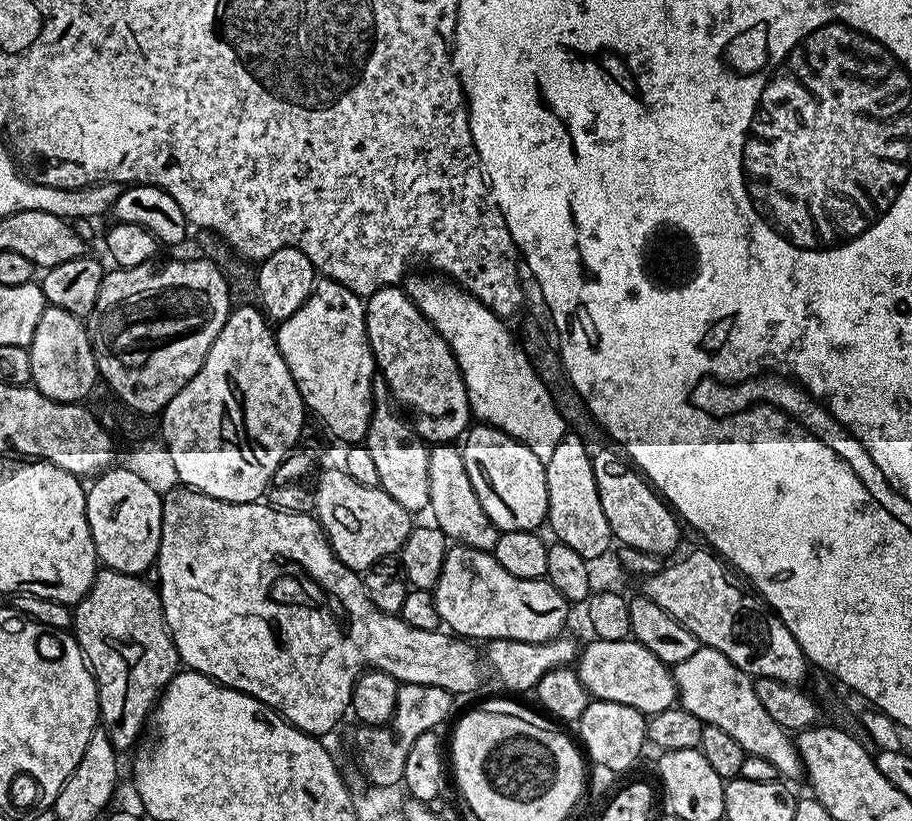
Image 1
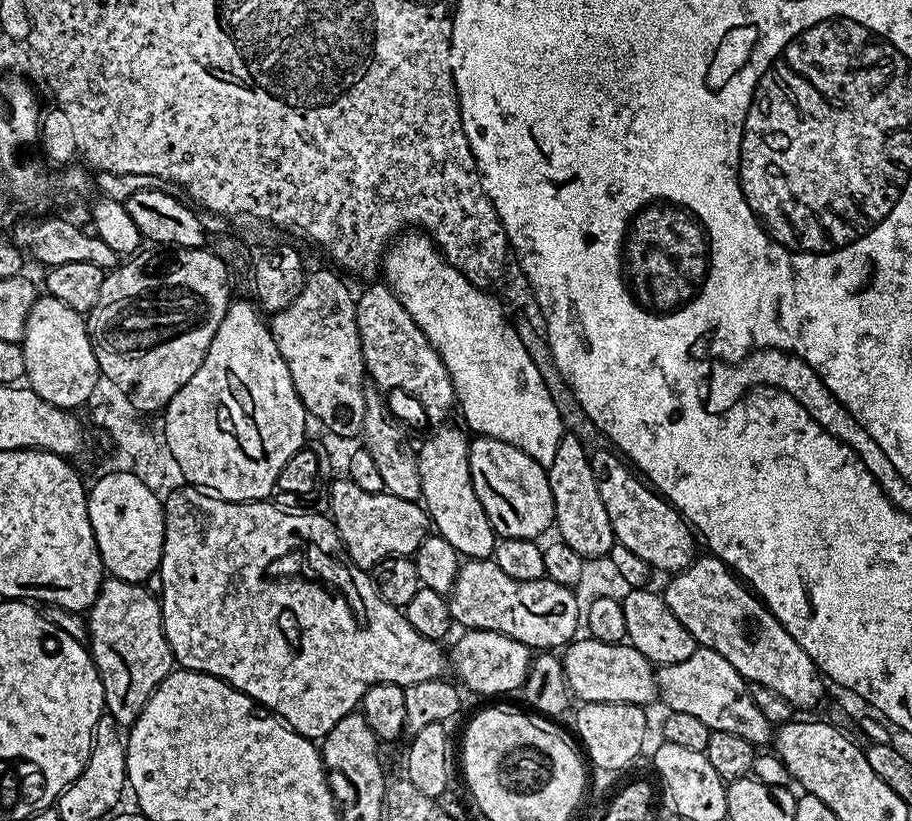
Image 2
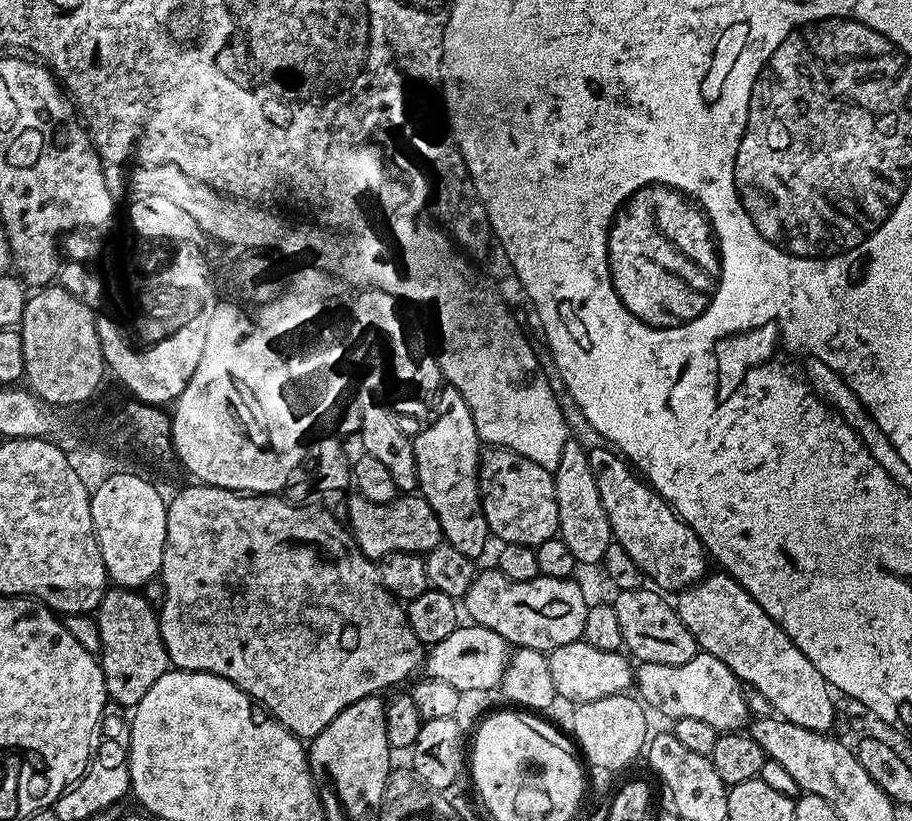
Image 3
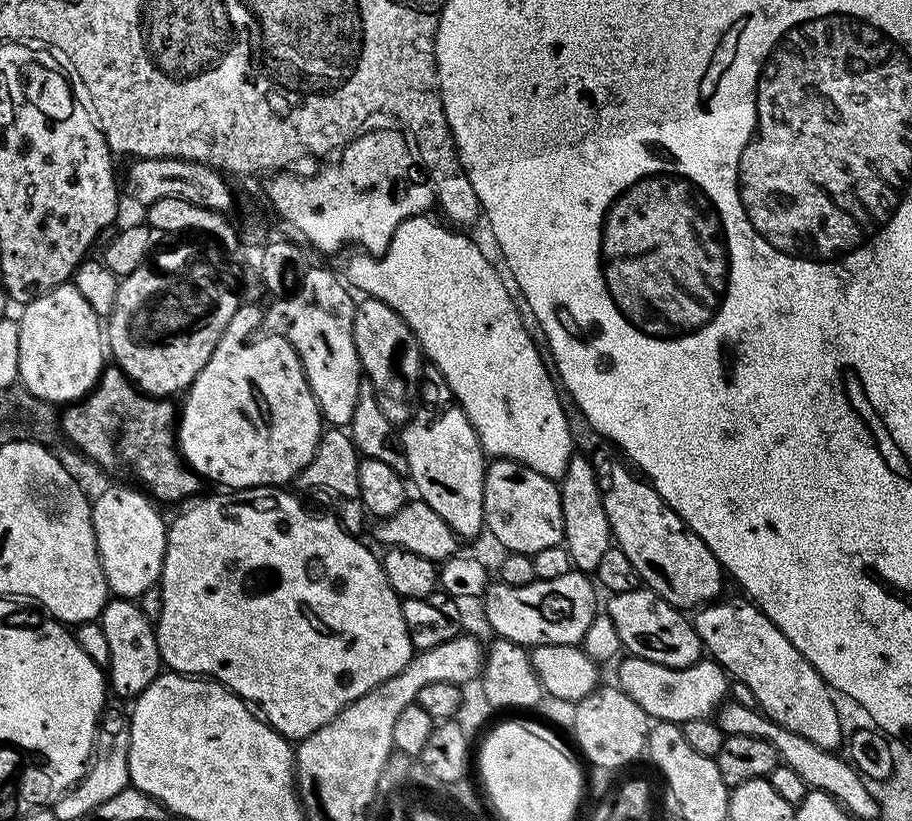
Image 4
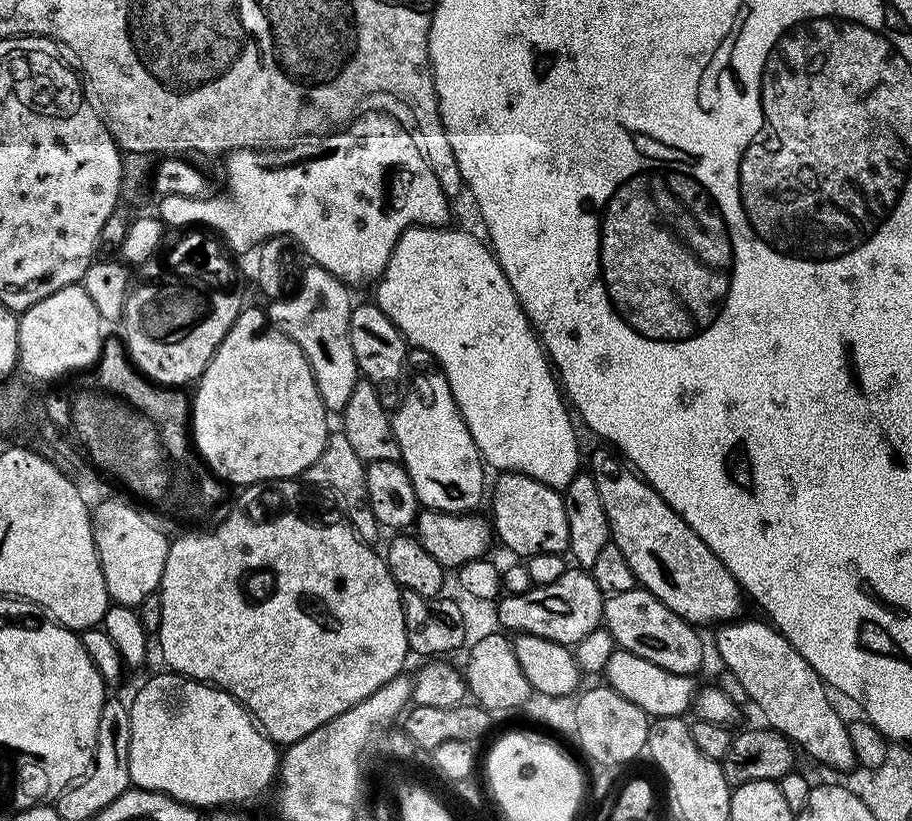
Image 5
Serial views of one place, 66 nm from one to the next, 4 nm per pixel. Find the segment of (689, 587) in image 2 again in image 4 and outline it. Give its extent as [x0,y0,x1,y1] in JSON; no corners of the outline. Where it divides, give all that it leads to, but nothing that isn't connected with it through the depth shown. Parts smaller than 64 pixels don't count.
[694,600,846,752]

